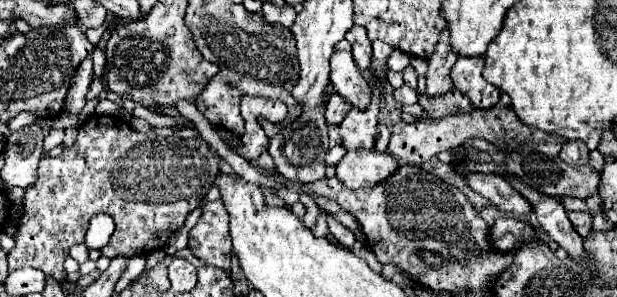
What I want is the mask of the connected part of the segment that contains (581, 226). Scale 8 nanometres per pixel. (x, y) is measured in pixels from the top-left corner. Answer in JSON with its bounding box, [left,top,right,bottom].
[569,212,593,238]

